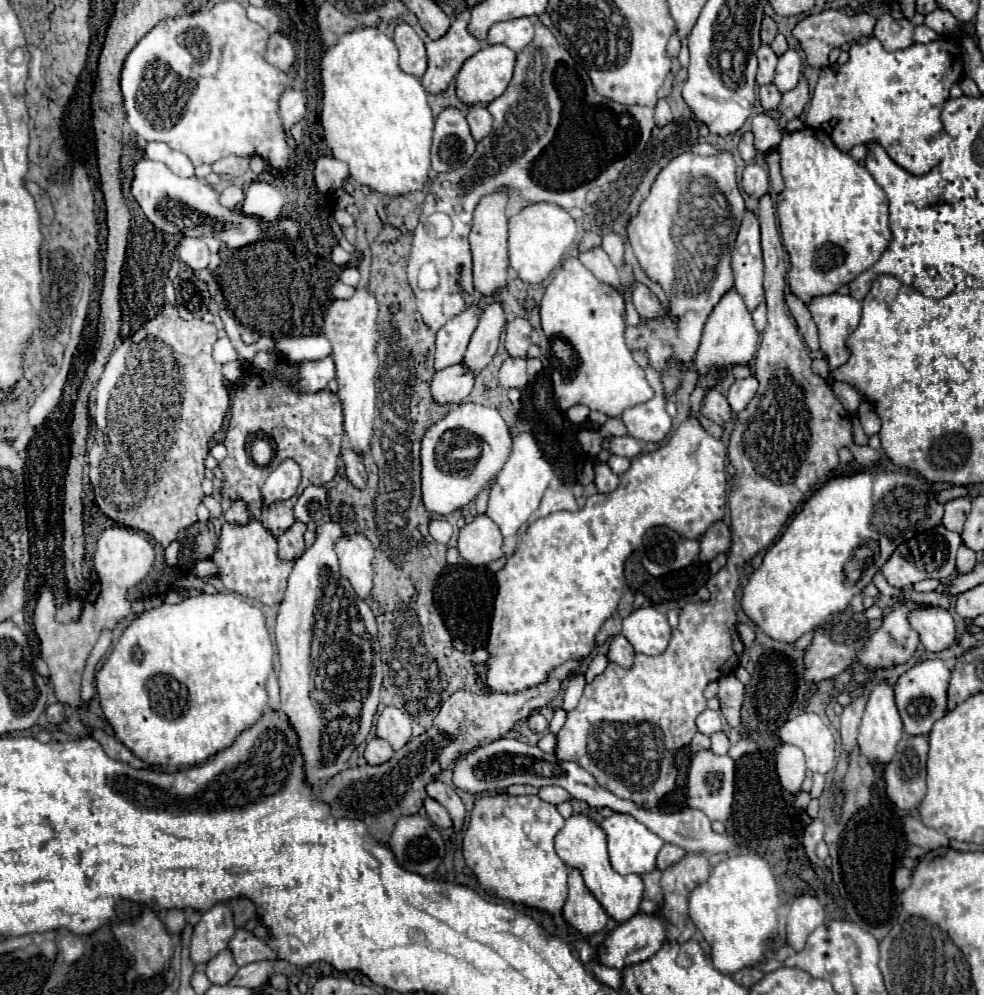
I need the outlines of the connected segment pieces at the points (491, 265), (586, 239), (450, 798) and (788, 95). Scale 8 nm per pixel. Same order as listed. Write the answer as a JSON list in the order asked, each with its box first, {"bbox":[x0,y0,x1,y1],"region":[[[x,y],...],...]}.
[{"bbox":[469,190,507,296],"region":[[[497,190],[479,200],[473,212],[473,226],[469,234],[473,252],[473,284],[483,296],[495,296],[503,286],[507,286],[507,190]]]},{"bbox":[579,232,601,250],"region":[[[585,232],[583,238],[581,238],[581,244],[579,244],[579,250],[589,250],[593,246],[599,246],[601,244],[601,236],[597,232]]]},{"bbox":[427,780,465,832],"region":[[[433,780],[427,786],[427,796],[431,796],[433,800],[437,800],[441,806],[445,806],[449,810],[449,816],[453,818],[453,828],[455,828],[455,832],[459,832],[463,826],[463,820],[465,820],[465,806],[463,806],[461,798],[457,796],[457,792],[453,790],[453,786]]]},{"bbox":[779,76,809,126],"region":[[[801,76],[797,86],[783,94],[783,100],[781,100],[781,106],[779,106],[779,112],[781,112],[779,122],[781,122],[781,126],[785,122],[801,116],[807,102],[809,102],[809,84],[807,84],[807,78]]]}]

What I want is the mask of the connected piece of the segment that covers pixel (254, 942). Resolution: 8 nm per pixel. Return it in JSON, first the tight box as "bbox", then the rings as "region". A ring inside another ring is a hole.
{"bbox":[229,930,275,968],"region":[[[237,930],[237,934],[229,942],[229,950],[231,950],[231,954],[235,958],[235,964],[239,968],[247,966],[251,962],[257,962],[257,960],[275,958],[275,950],[271,950],[265,944],[265,940],[255,938],[249,932],[245,932],[245,930]]]}

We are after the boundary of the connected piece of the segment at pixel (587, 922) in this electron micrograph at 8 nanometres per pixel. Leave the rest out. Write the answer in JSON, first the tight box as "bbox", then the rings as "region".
{"bbox":[561,868,609,936],"region":[[[577,868],[569,872],[569,894],[561,912],[567,924],[573,926],[583,936],[601,932],[609,922],[607,912],[597,902],[597,898],[587,890],[583,876]]]}

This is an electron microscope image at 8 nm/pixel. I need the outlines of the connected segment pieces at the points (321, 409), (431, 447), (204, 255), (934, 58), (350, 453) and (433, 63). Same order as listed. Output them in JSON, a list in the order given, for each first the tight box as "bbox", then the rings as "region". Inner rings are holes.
[{"bbox":[219,360,343,536],"region":[[[287,360],[277,362],[273,372],[249,368],[249,374],[241,378],[231,400],[229,430],[223,442],[227,448],[227,458],[219,462],[219,468],[225,476],[223,494],[229,500],[243,498],[249,504],[255,520],[261,522],[273,536],[281,536],[295,522],[293,504],[307,486],[325,486],[335,478],[337,464],[341,458],[341,446],[343,446],[343,406],[339,396],[329,390],[321,390],[313,394],[293,390],[291,384],[297,380],[297,368],[299,368],[297,364]],[[259,434],[275,442],[277,452],[271,464],[267,466],[257,466],[247,452],[249,440]],[[285,458],[293,458],[301,466],[301,476],[303,476],[301,484],[293,498],[275,502],[273,506],[265,508],[261,498],[261,486],[271,474],[271,468],[279,466]]]},{"bbox":[421,402,509,516],"region":[[[465,402],[447,412],[441,420],[427,428],[421,440],[421,486],[425,510],[437,516],[449,516],[463,510],[485,486],[497,478],[505,458],[509,458],[509,452],[509,426],[497,408]],[[443,442],[449,444],[445,454],[441,450]]]},{"bbox":[179,238,209,270],"region":[[[181,238],[179,242],[179,258],[193,270],[201,270],[209,266],[209,248],[201,238]]]},{"bbox":[805,36,963,176],"region":[[[871,36],[863,46],[853,44],[849,60],[835,72],[833,68],[821,72],[805,114],[805,126],[819,128],[835,118],[837,126],[831,138],[839,150],[849,152],[857,144],[879,142],[895,164],[915,176],[923,176],[943,158],[943,150],[937,144],[937,136],[945,132],[941,110],[951,86],[961,78],[963,52],[955,38],[939,36],[929,44],[911,44],[909,48],[887,52]]]},{"bbox":[342,450,367,488],"region":[[[345,450],[342,453],[342,459],[347,479],[357,488],[364,488],[367,484],[367,472],[364,465],[362,465],[359,454],[354,452],[354,450]]]},{"bbox":[421,8,485,94],"region":[[[469,8],[453,20],[445,38],[427,42],[429,68],[421,78],[421,84],[427,90],[427,94],[445,92],[459,74],[463,62],[485,46],[467,32],[467,22],[469,22]]]}]

